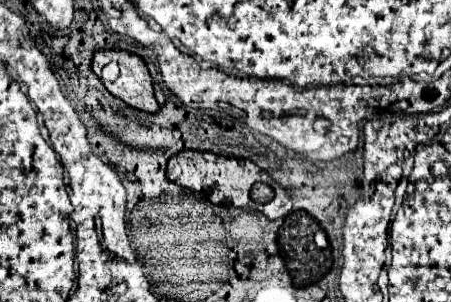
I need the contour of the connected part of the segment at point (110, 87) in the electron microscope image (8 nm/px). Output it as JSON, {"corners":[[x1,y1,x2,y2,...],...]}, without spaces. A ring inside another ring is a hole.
{"corners":[[97,51,93,57,95,75,101,75,101,69,111,61,119,65,119,77,115,81,105,83,107,91,123,99,133,109,139,109,145,113,157,113,159,103,155,101,151,75,143,59,127,51]]}

